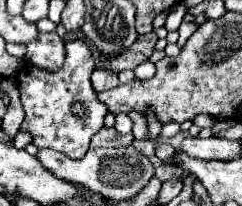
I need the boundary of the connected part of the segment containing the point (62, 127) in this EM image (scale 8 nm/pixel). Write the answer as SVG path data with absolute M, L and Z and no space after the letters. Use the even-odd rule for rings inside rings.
M67 41L65 43L65 65L59 71L45 71L33 65L23 65L17 75L17 85L21 93L21 103L25 109L25 121L21 131L29 131L33 135L33 143L39 149L55 149L71 159L79 159L87 153L91 137L103 129L103 121L107 115L107 107L97 99L97 93L91 87L91 73L95 71L95 59L85 41ZM81 101L85 105L85 115L75 117L71 113L71 105Z

